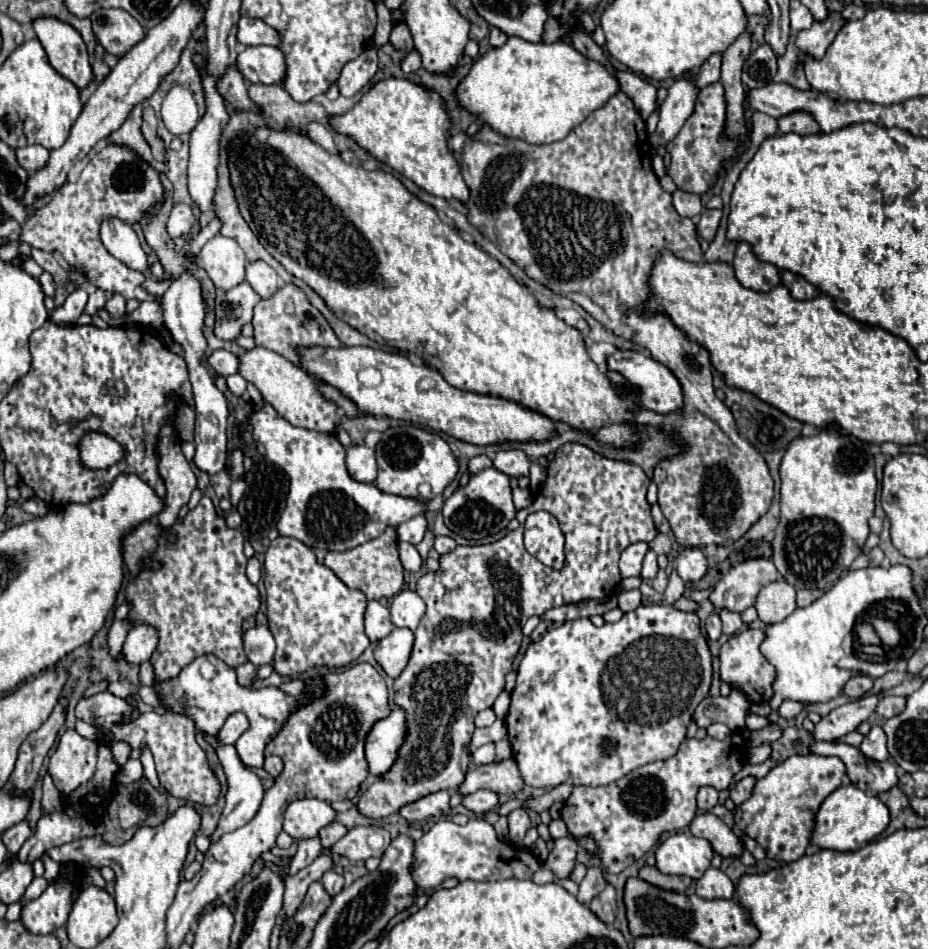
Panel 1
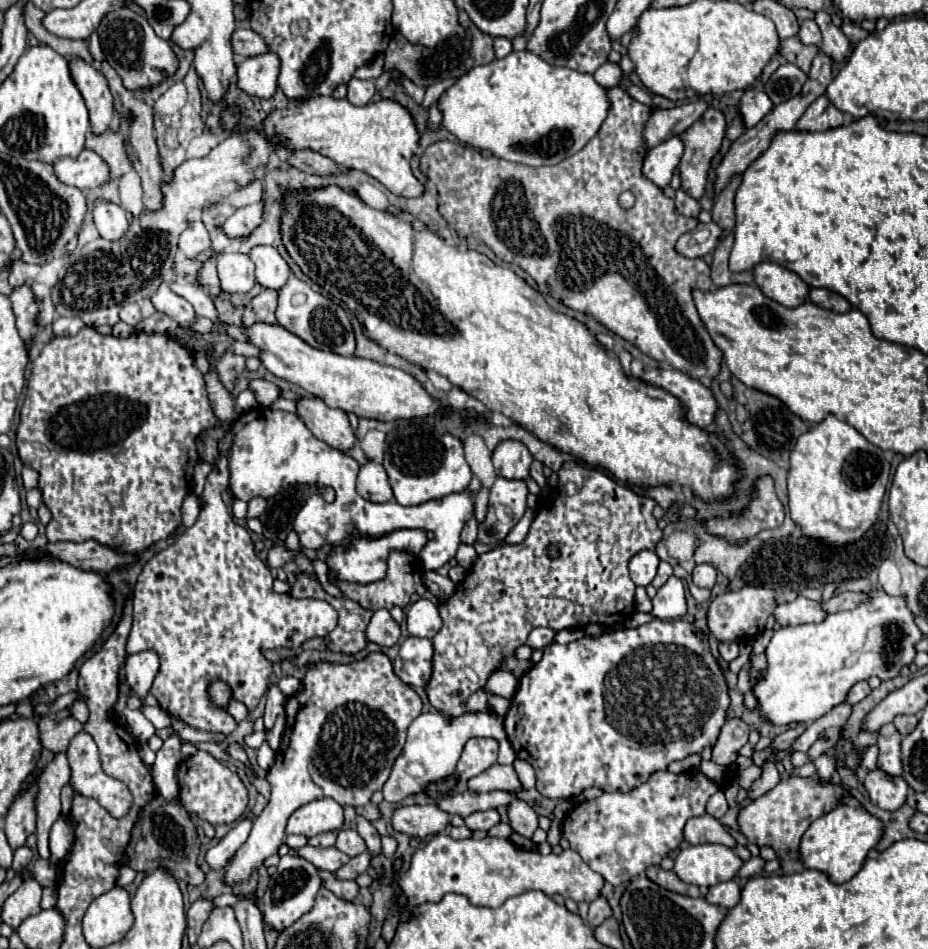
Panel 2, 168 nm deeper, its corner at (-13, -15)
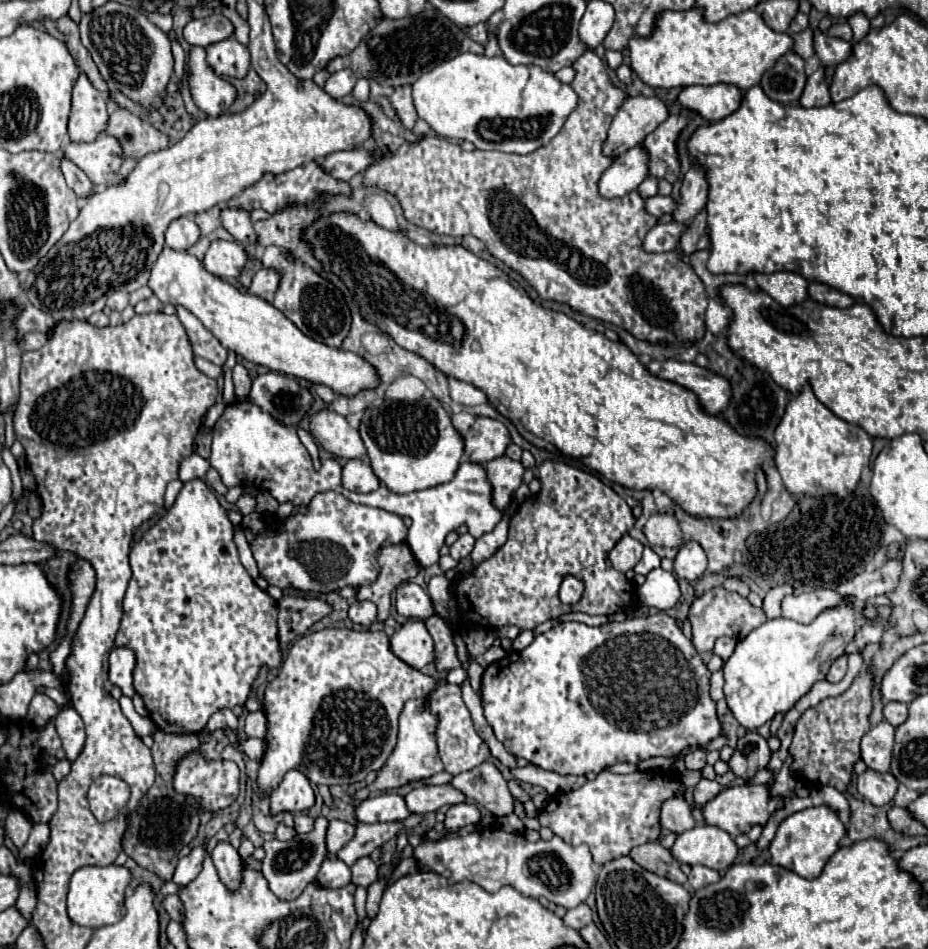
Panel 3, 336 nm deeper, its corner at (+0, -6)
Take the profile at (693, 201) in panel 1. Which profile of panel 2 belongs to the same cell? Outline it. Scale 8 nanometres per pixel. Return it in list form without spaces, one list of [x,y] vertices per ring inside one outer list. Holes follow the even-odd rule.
[[[683,189],[677,191],[677,197],[675,197],[675,209],[677,209],[677,213],[681,213],[681,215],[685,215],[685,217],[697,217],[699,211],[701,211],[699,201],[693,199],[693,197],[689,197]]]

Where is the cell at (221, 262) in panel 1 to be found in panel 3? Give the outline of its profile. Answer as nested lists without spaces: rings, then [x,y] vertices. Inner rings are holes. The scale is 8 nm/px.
[[[216,240],[210,244],[206,256],[204,256],[204,268],[224,280],[236,278],[244,264],[246,264],[246,252],[238,242],[226,242],[226,240]]]

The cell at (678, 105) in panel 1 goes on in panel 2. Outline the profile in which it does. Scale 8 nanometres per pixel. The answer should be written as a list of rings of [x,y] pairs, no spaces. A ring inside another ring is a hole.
[[[681,137],[667,139],[657,147],[647,151],[647,159],[643,163],[643,177],[651,179],[659,189],[665,189],[673,177],[675,167],[679,165],[683,155]]]

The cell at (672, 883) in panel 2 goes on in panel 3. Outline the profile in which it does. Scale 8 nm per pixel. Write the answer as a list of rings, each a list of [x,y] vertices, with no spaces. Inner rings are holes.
[[[648,842],[648,844],[636,846],[630,852],[630,858],[648,872],[654,872],[654,874],[668,878],[672,882],[678,882],[678,884],[686,884],[686,874],[680,870],[680,866],[672,858],[670,850],[662,848],[660,842]]]

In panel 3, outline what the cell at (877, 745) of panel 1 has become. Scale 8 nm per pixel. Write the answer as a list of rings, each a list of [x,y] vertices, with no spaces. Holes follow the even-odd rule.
[[[882,720],[880,724],[872,726],[862,738],[862,760],[868,768],[878,772],[890,770],[892,758],[892,744],[894,744],[894,726]]]

